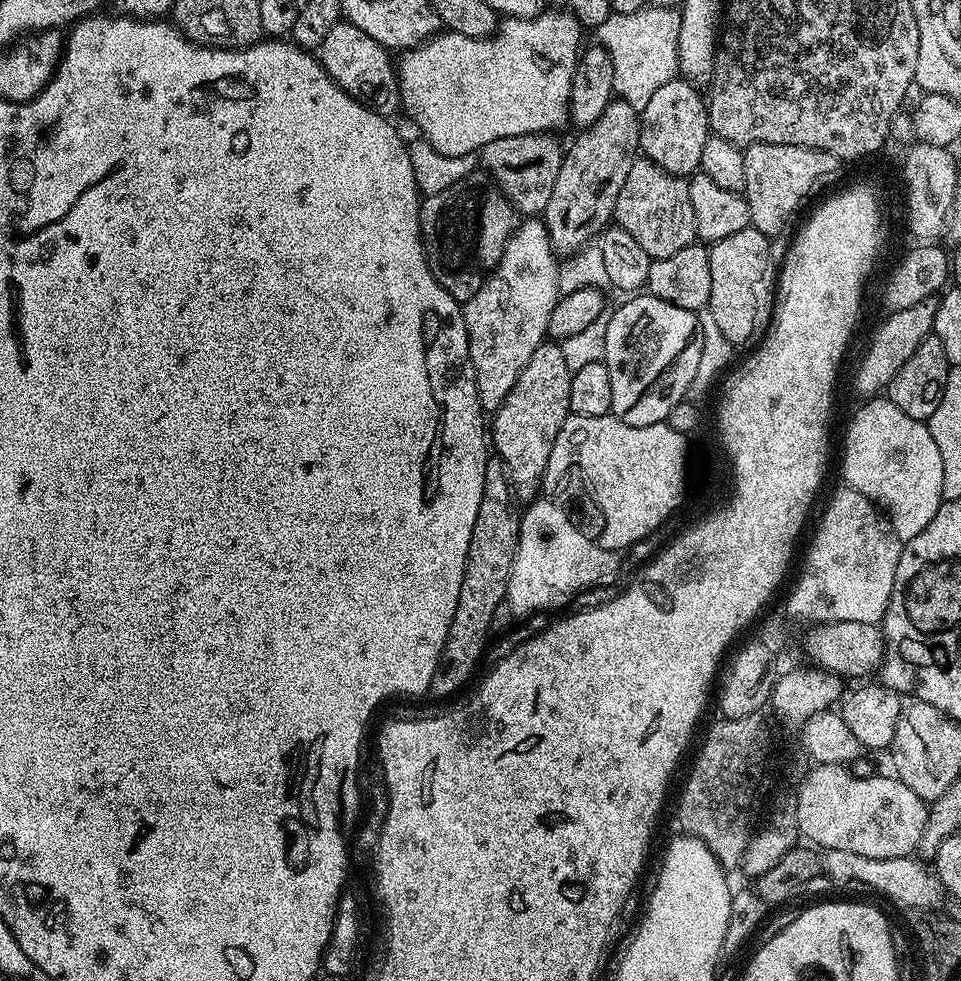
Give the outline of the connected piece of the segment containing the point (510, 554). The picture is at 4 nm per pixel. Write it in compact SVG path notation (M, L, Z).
M489 459L486 466L486 482L482 482L482 503L478 506L478 518L474 518L474 534L470 534L470 550L466 570L462 578L462 590L458 594L458 606L446 634L444 649L430 689L431 695L452 696L472 675L480 664L484 643L490 640L490 618L498 602L508 594L508 579L516 557L516 543L520 537L521 513L514 499L504 461Z

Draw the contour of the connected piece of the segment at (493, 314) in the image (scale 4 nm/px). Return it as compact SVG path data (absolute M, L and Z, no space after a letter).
M521 219L512 231L512 237L506 242L506 250L498 266L485 280L482 290L478 290L478 294L474 294L474 298L466 301L462 308L470 362L474 366L474 378L478 386L478 402L485 413L495 414L504 405L506 394L510 394L510 390L514 390L514 382L518 382L518 374L522 374L526 362L530 362L534 350L538 350L538 346L545 343L550 310L554 310L557 300L561 297L561 281L558 253L550 242L550 234L543 219Z

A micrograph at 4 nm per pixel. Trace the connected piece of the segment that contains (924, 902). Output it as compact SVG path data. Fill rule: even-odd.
M827 850L822 856L822 872L825 877L828 875L832 880L857 880L858 883L881 892L886 899L901 904L904 910L939 909L942 885L936 879L935 871L929 865L927 868L919 862L924 863L912 856L871 860L862 854L850 854L850 850Z

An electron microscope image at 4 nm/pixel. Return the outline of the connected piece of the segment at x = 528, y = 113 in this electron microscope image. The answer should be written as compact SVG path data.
M549 10L539 12L536 16L510 16L499 21L495 32L490 36L482 38L466 38L466 34L457 32L441 31L430 40L423 44L417 44L414 48L409 48L403 53L404 56L398 60L398 87L400 89L400 103L403 111L408 111L408 116L414 123L420 127L419 135L438 150L438 154L470 154L479 153L480 149L494 142L494 138L506 138L514 134L534 134L535 132L551 133L551 128L560 128L563 124L569 123L568 103L570 102L570 82L576 69L576 61L580 59L582 43L580 44L580 35L582 29L577 20L572 17L571 12L567 10Z

